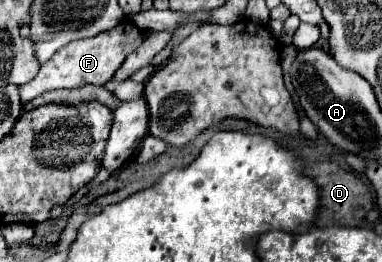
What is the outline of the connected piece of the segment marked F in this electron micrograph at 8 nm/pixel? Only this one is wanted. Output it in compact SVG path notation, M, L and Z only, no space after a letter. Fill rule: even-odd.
M125 21L101 35L95 35L93 39L67 43L65 47L61 47L61 51L57 51L57 55L53 55L53 59L49 59L49 63L41 65L33 81L19 87L21 103L24 105L33 97L51 89L75 89L83 85L103 85L121 67L125 57L141 45L143 39L145 39L145 33L139 27L135 27L131 21Z

